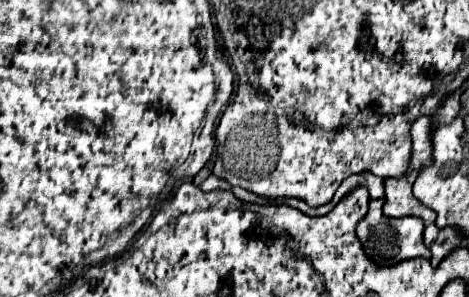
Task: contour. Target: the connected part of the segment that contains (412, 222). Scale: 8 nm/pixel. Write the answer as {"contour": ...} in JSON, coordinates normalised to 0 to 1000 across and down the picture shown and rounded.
{"contour":[[[817,667],[812,673],[791,673],[787,680],[787,714],[783,727],[761,754],[761,795],[774,815],[774,835],[787,869],[795,869],[808,889],[846,889],[859,875],[876,869],[915,869],[919,848],[902,822],[902,741],[885,727],[864,727],[864,734],[825,734],[817,721]]]}

